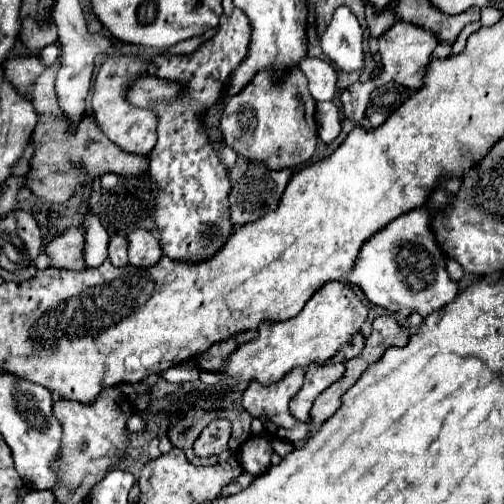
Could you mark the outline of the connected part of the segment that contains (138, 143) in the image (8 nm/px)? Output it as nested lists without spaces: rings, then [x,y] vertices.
[[[111,55],[105,59],[105,63],[99,69],[99,75],[95,79],[93,87],[93,115],[99,129],[123,151],[135,153],[135,155],[147,155],[155,147],[157,141],[157,125],[155,125],[155,113],[149,109],[133,107],[125,101],[125,93],[129,85],[147,71],[149,59],[143,57],[123,57],[123,55]]]

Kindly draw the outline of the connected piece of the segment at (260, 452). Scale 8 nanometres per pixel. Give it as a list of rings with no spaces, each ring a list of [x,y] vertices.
[[[251,437],[239,449],[239,463],[245,473],[259,477],[269,469],[271,455],[273,455],[271,443],[265,437]]]

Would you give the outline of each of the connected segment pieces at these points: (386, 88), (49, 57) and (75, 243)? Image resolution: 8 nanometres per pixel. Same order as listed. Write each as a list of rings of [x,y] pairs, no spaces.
[[[387,83],[379,89],[375,89],[371,93],[371,99],[369,99],[369,105],[367,105],[367,119],[369,119],[371,127],[379,127],[381,123],[385,123],[385,119],[401,103],[405,103],[411,95],[413,95],[413,91],[409,91],[409,89],[405,89],[403,85],[397,85],[397,83]]]
[[[49,45],[45,47],[41,53],[39,53],[39,61],[45,65],[45,67],[51,67],[59,57],[59,47],[57,45]]]
[[[71,227],[59,237],[45,243],[45,253],[49,255],[49,265],[57,269],[83,271],[83,229]]]

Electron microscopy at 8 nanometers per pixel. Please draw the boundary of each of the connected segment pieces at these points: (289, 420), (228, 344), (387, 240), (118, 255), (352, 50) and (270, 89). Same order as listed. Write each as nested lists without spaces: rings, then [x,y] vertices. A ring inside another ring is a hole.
[[[293,369],[291,373],[287,373],[287,377],[283,377],[283,381],[275,383],[275,385],[259,385],[259,383],[251,383],[245,393],[243,393],[243,407],[251,417],[257,417],[263,421],[265,431],[275,437],[275,439],[283,439],[283,441],[303,441],[309,437],[307,433],[291,433],[297,425],[301,425],[291,413],[289,413],[289,401],[297,395],[297,391],[303,385],[303,369]]]
[[[251,331],[251,333],[241,333],[241,335],[235,335],[219,345],[213,345],[211,349],[207,349],[205,353],[201,353],[195,361],[197,365],[201,365],[201,371],[219,371],[225,363],[225,357],[229,357],[237,347],[241,347],[243,343],[251,341],[257,337],[257,331]]]
[[[419,207],[403,213],[403,217],[395,217],[389,225],[371,235],[359,249],[355,269],[345,277],[347,285],[361,289],[369,303],[403,317],[411,313],[429,317],[433,311],[451,303],[457,295],[457,283],[447,275],[445,257],[435,245],[429,223],[429,211]]]
[[[113,235],[109,239],[109,259],[113,265],[117,267],[123,267],[127,265],[127,239],[121,237],[121,235]]]
[[[347,7],[335,11],[320,45],[341,71],[363,69],[363,29]]]
[[[299,67],[291,69],[281,83],[275,83],[273,73],[257,73],[257,77],[239,95],[233,95],[221,115],[221,133],[231,149],[251,161],[265,163],[269,169],[283,169],[289,165],[301,165],[311,159],[317,145],[317,123],[315,123],[315,101],[307,89],[307,79]]]

